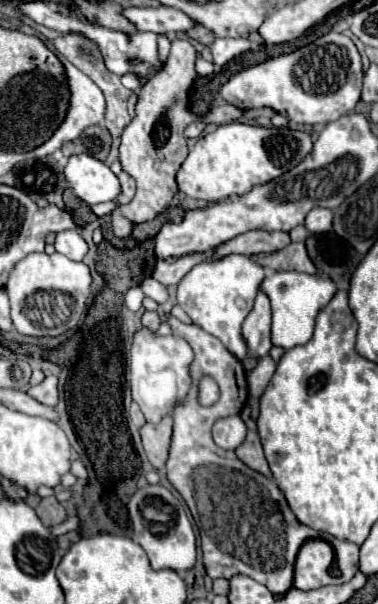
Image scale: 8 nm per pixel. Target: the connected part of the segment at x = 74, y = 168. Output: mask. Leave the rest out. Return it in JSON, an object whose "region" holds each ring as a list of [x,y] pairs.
{"region":[[[89,154],[71,156],[65,166],[65,178],[71,190],[89,206],[111,202],[121,192],[119,178],[111,168]]]}

